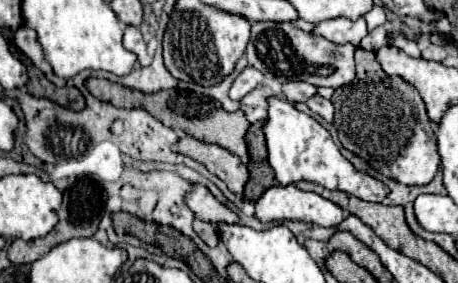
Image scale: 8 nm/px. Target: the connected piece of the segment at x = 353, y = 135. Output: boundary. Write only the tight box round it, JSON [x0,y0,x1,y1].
[331,48,439,186]

